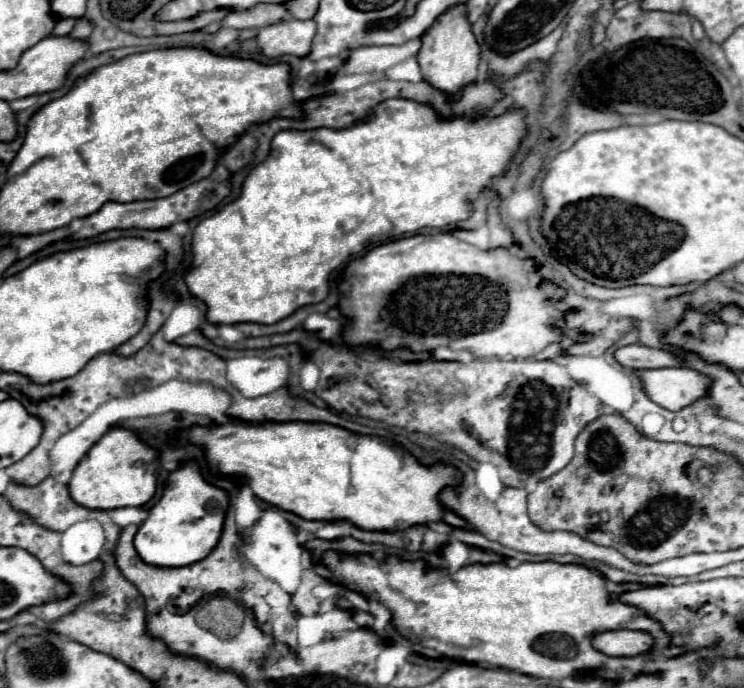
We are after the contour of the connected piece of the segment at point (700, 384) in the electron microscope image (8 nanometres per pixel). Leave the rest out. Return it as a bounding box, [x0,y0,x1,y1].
[638,368,710,412]

